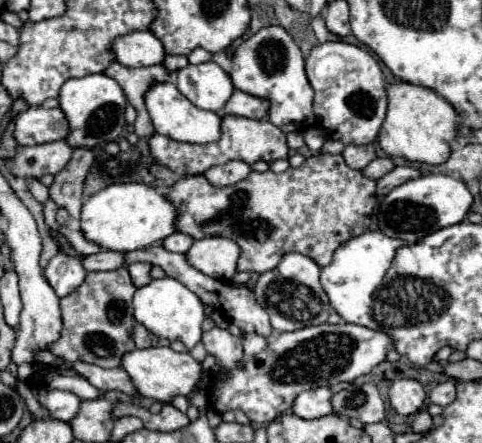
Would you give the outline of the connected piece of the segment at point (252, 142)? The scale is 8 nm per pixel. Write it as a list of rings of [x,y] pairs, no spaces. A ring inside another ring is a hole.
[[[222,116],[222,126],[220,126],[220,140],[210,142],[210,144],[188,144],[188,142],[178,142],[168,136],[152,134],[148,140],[150,154],[156,158],[158,164],[170,168],[172,172],[180,176],[188,174],[204,174],[208,168],[216,164],[226,164],[228,160],[242,160],[246,164],[254,164],[258,160],[272,162],[278,158],[288,158],[288,144],[286,144],[286,134],[276,128],[268,120],[252,120],[252,118],[242,118],[242,116]]]

